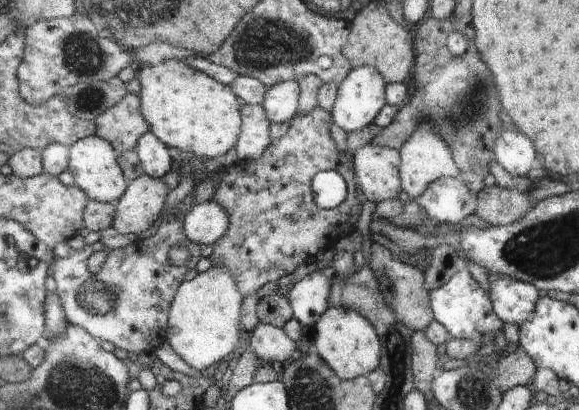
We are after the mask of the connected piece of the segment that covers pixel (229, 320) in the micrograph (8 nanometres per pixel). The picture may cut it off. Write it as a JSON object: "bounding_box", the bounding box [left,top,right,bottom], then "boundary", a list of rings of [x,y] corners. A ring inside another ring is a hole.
{"bounding_box":[168,265,241,370],"boundary":[[[213,265],[207,272],[198,273],[197,277],[181,286],[180,293],[173,301],[168,342],[189,366],[205,370],[216,362],[229,359],[229,352],[235,348],[239,340],[239,320],[241,320],[241,291],[236,279],[229,274],[227,268]]]}

